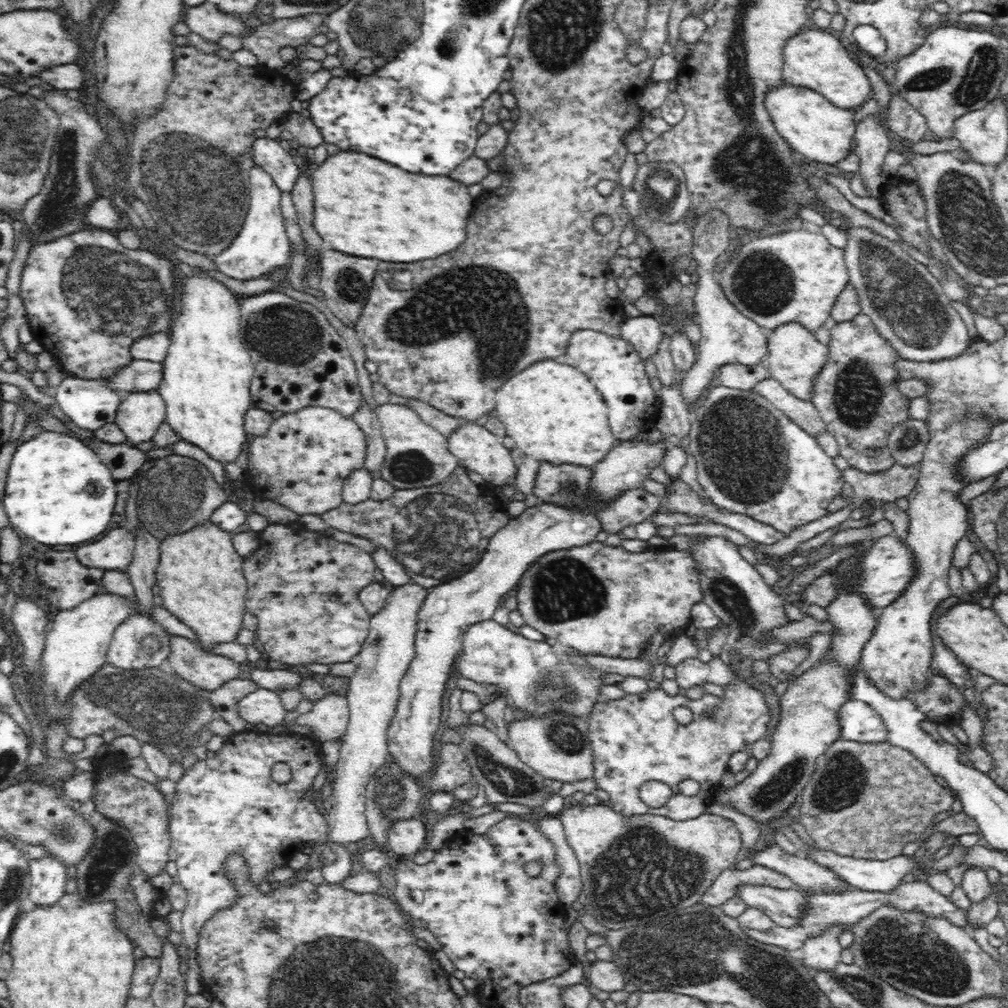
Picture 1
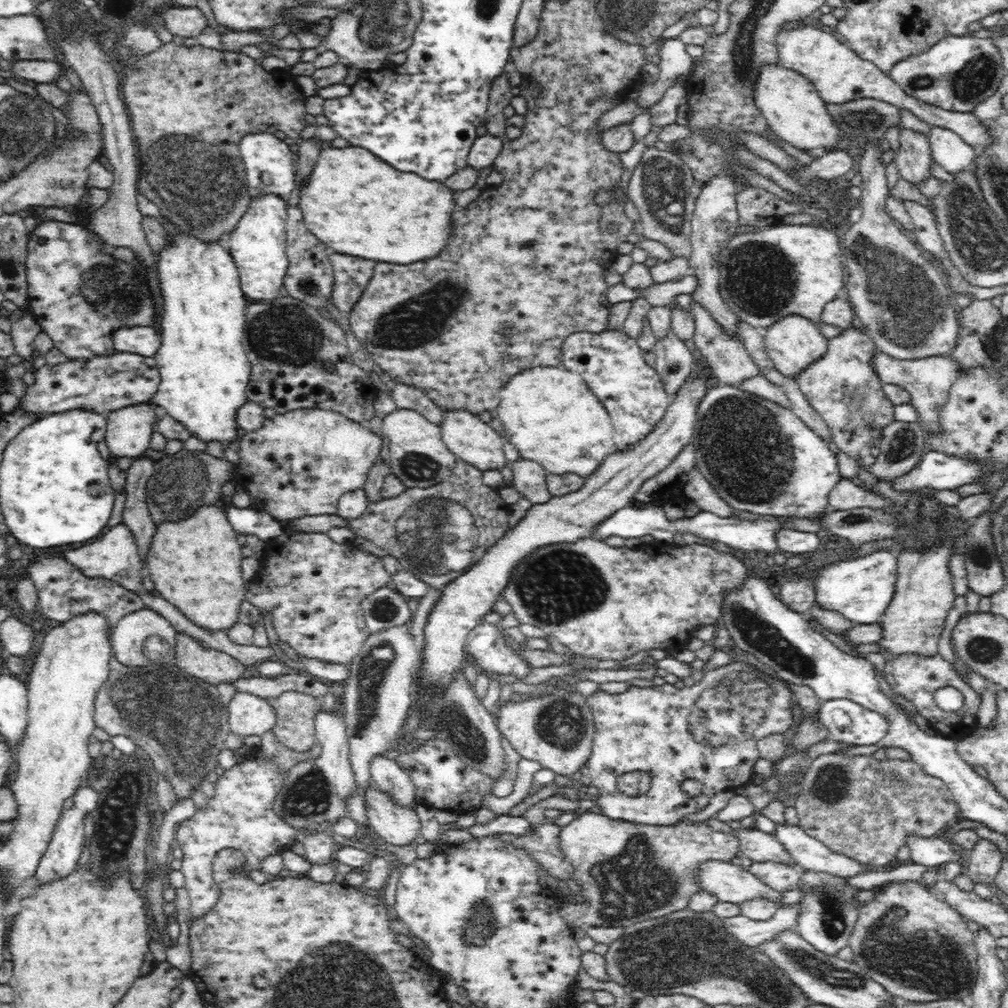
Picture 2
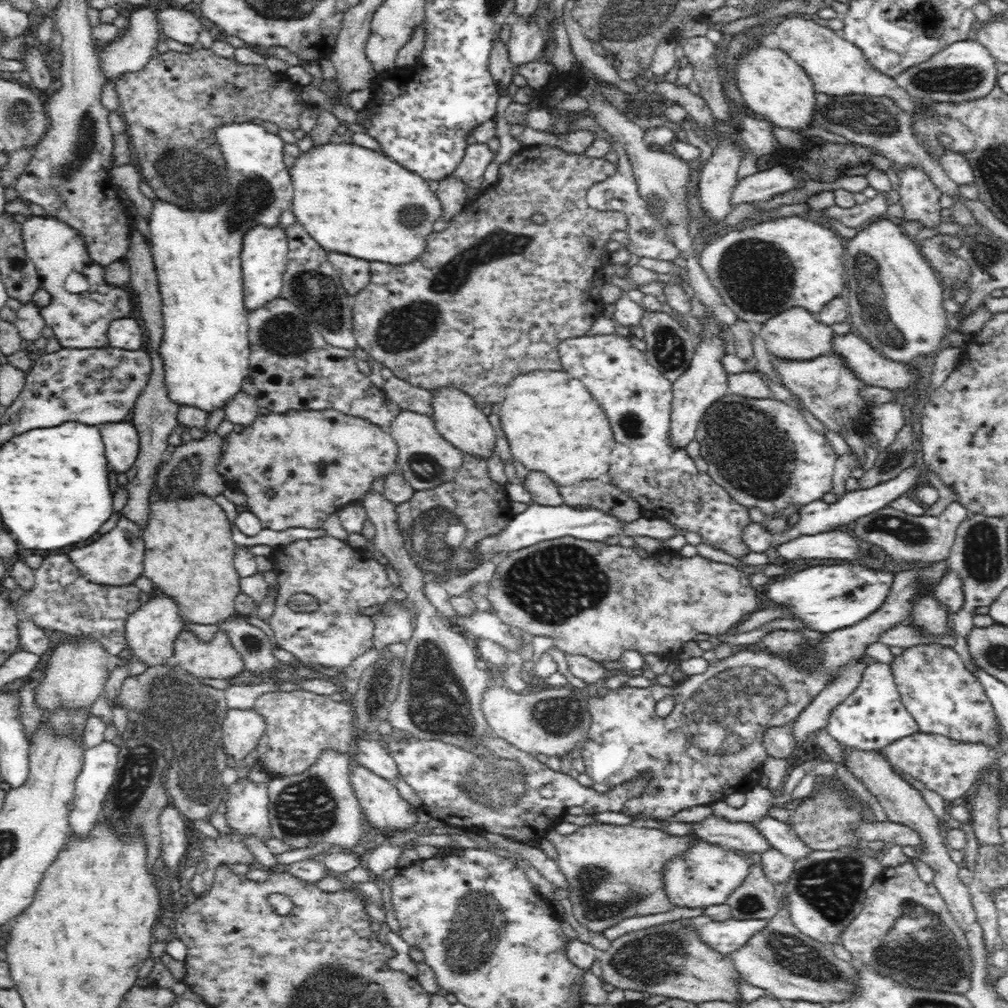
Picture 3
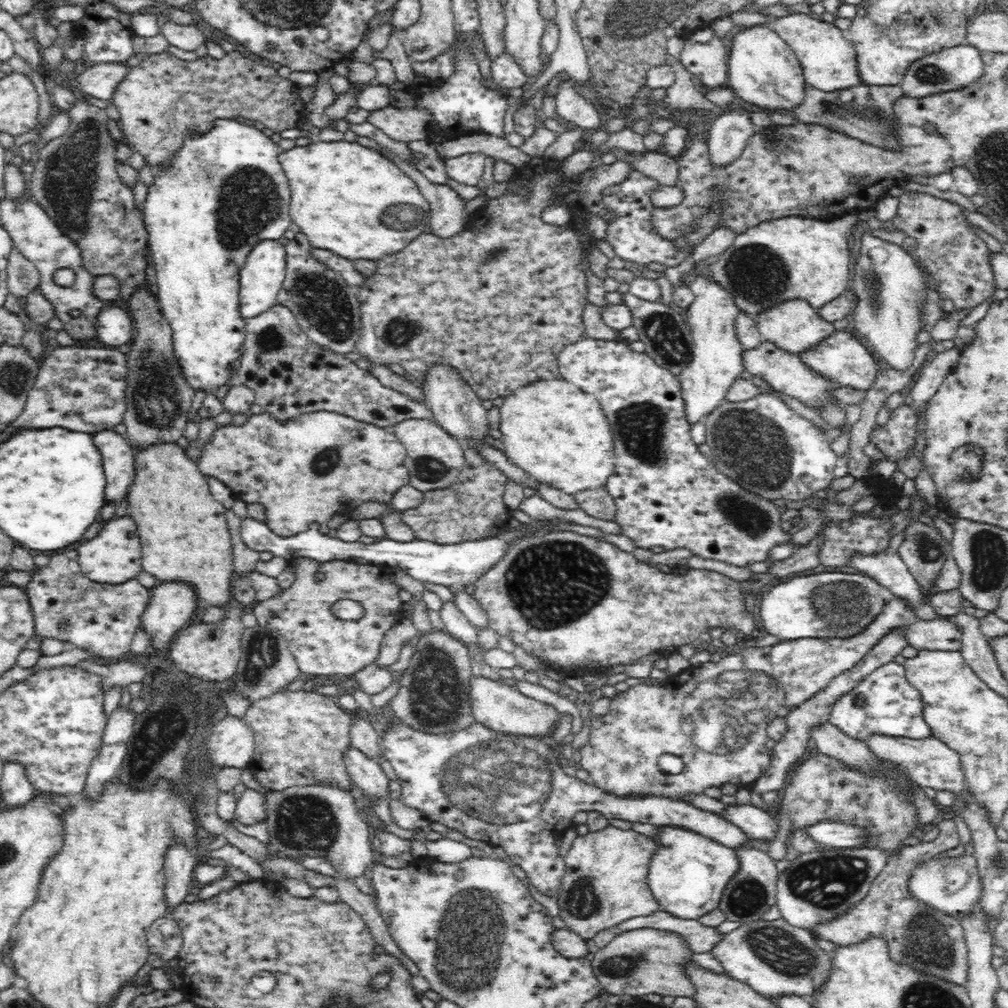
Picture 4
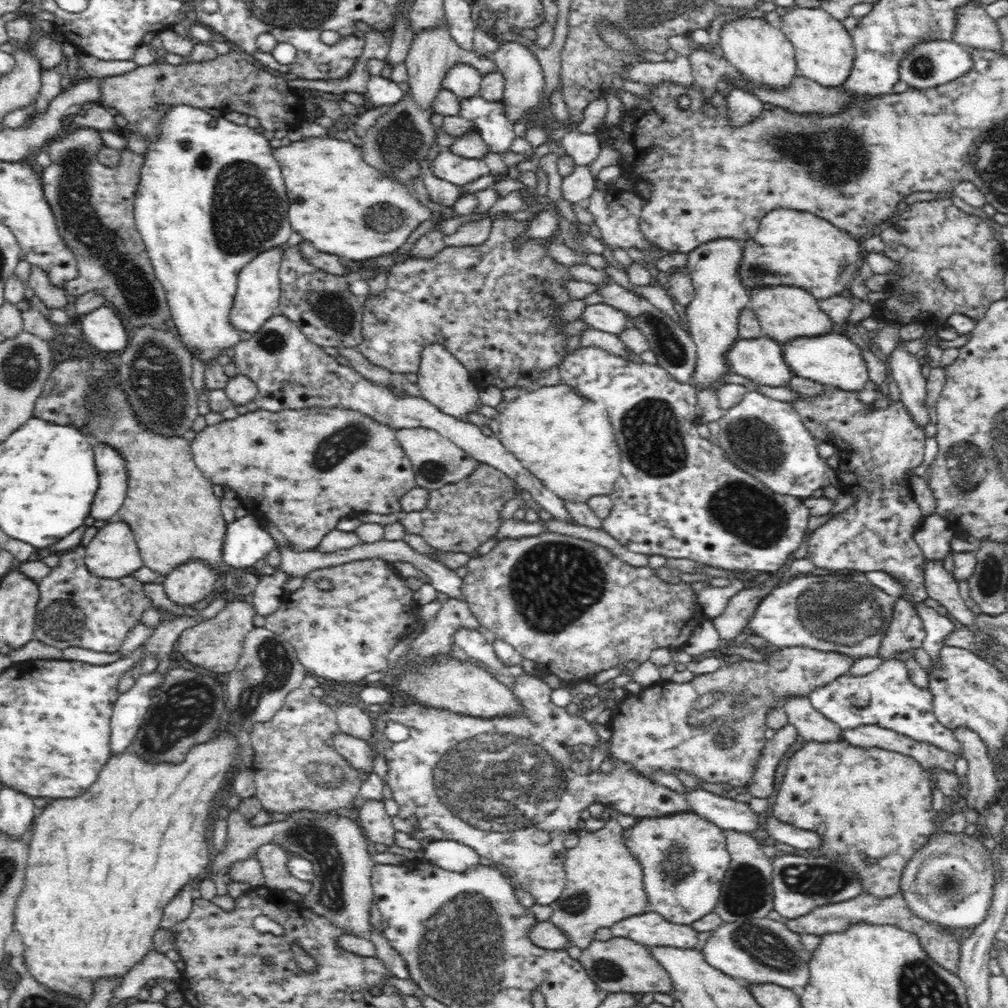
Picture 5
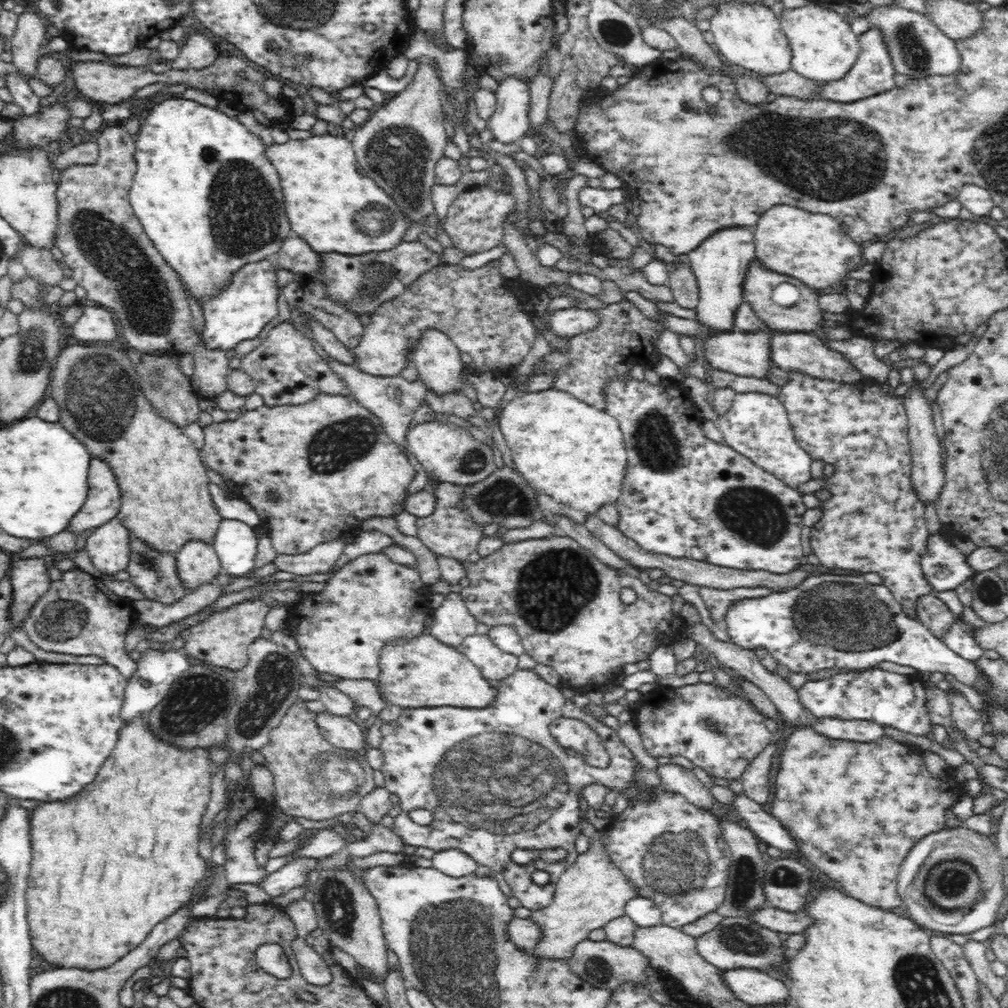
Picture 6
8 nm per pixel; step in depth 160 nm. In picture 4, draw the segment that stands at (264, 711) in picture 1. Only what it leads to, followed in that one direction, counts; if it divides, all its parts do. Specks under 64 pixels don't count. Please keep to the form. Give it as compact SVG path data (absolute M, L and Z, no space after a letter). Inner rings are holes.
M227 714L207 732L210 737L208 758L216 766L245 768L255 751L252 727L242 718Z

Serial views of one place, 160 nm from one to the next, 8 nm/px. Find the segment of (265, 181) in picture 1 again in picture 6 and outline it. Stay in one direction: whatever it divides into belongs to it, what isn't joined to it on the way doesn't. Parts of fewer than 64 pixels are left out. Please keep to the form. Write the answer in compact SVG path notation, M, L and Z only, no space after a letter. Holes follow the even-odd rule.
M272 257L245 264L231 276L230 284L220 294L203 304L201 310L206 324L201 335L208 348L230 350L242 340L258 337L262 329L277 318L280 286L276 272Z

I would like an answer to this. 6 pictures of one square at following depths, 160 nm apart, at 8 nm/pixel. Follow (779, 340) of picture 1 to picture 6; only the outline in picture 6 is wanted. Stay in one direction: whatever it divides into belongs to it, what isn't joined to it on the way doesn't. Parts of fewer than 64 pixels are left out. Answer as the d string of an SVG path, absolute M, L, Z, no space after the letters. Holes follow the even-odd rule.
M752 260L745 274L743 297L754 309L758 318L764 322L765 329L771 333L790 333L792 331L811 333L817 328L823 328L822 326L825 320L823 317L824 312L817 301L819 293L800 282L800 280L790 277L790 275L778 274L776 271L766 269L766 266L762 266L761 262L756 260ZM782 282L794 284L794 286L800 290L800 302L796 302L796 304L790 306L790 308L776 306L776 302L772 302L772 294L774 294L772 290L774 290L778 284L782 284Z

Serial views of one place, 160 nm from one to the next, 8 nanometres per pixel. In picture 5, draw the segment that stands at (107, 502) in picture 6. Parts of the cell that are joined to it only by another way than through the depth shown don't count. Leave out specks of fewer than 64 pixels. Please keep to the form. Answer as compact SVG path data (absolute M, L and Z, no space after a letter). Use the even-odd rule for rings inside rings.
M93 441L92 446L96 452L95 462L100 482L96 498L92 502L90 517L96 521L112 520L117 517L127 495L126 457L122 457L121 453L105 442Z

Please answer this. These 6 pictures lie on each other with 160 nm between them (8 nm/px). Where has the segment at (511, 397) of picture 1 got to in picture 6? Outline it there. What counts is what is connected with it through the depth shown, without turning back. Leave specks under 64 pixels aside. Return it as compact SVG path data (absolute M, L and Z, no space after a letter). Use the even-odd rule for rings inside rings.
M554 388L524 392L503 409L499 427L516 470L535 490L558 502L595 514L622 494L626 449L618 421L605 410Z

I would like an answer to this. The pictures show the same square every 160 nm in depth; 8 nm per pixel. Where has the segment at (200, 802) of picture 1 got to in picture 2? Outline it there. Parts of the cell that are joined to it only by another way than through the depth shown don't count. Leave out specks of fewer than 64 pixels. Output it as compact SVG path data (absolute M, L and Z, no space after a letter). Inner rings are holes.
M261 746L250 748L243 756L241 762L236 762L230 769L220 769L220 778L214 782L214 796L208 798L202 809L195 810L194 814L175 826L174 839L178 842L183 852L181 858L181 872L185 877L185 889L190 897L190 915L192 919L205 915L219 897L219 886L213 881L213 860L217 852L222 849L236 849L243 852L245 856L245 868L247 870L261 870L261 862L266 857L280 855L296 842L301 842L306 850L305 859L311 864L333 864L334 852L340 845L339 838L331 829L317 831L316 824L300 826L296 828L275 814L274 802L279 790L284 786L285 776L289 773L280 770L275 758L267 756Z

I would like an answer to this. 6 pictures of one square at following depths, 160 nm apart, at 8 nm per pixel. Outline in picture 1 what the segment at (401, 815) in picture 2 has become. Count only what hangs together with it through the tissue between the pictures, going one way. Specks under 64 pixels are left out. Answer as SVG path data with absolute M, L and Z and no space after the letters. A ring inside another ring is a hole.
M417 819L396 821L387 832L387 842L390 850L396 854L410 856L421 851L426 846L426 836L429 833L429 821Z

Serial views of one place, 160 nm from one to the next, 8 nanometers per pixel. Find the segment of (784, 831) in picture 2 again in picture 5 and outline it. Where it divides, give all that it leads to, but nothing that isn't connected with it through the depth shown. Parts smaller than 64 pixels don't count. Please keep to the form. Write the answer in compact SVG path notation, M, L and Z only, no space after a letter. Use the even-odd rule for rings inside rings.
M687 789L685 796L694 813L723 831L750 834L760 828L760 815L749 804L742 804L730 797L721 798L704 789Z

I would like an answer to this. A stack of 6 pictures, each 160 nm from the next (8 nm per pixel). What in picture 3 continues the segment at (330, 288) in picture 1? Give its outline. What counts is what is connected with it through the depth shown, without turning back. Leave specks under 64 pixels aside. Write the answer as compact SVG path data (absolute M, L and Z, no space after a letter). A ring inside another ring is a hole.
M328 252L327 258L336 269L346 295L352 297L370 284L370 262L362 262L362 258L352 258L338 252Z

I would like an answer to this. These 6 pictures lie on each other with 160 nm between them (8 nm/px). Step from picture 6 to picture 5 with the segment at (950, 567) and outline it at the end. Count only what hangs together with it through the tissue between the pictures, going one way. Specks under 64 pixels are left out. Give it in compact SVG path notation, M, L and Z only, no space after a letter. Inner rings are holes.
M932 512L923 518L922 529L915 534L914 541L930 562L943 563L944 558L951 551L950 541L955 538L949 523L937 512Z

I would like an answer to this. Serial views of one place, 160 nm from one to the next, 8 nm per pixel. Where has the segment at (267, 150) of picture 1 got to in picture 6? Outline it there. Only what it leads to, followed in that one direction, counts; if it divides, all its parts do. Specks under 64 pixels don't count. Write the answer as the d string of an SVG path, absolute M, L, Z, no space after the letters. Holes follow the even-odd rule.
M173 96L170 97L170 100L164 100L162 104L156 104L150 110L150 116L146 118L146 122L142 126L144 128L140 128L140 134L136 138L136 146L134 147L134 161L137 162L137 168L129 192L129 203L134 215L136 215L140 225L142 225L144 233L152 241L152 245L156 247L158 253L162 255L162 259L178 275L178 281L180 281L186 296L193 298L202 307L206 301L213 299L230 284L231 276L241 266L251 262L260 262L264 258L274 258L280 250L284 239L290 236L290 222L288 222L286 210L282 206L280 180L278 180L275 166L270 166L270 162L266 162L265 152L267 146L264 145L264 141L253 132L250 132L236 118L230 118L230 116L219 112L218 109L212 110L212 108L207 108L202 106L202 104L198 104L198 102L194 102L194 100L182 100L179 96Z

